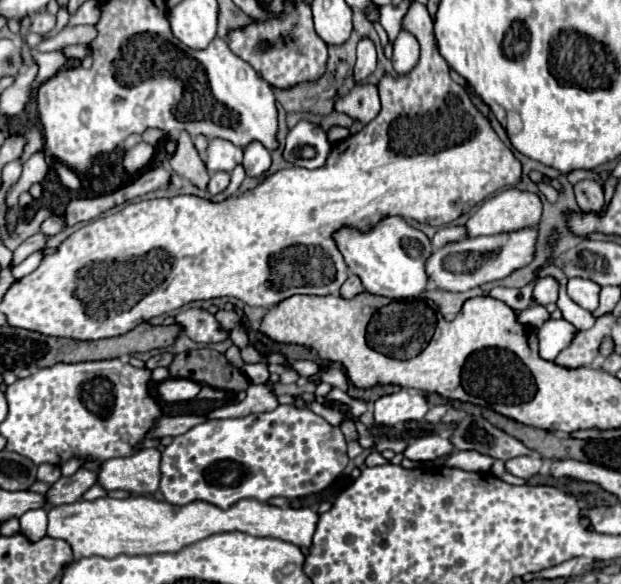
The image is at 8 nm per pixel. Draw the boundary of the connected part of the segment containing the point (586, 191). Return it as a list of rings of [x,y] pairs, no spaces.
[[[580,180],[578,184],[574,184],[574,194],[582,212],[600,214],[604,210],[604,192],[598,182]]]

